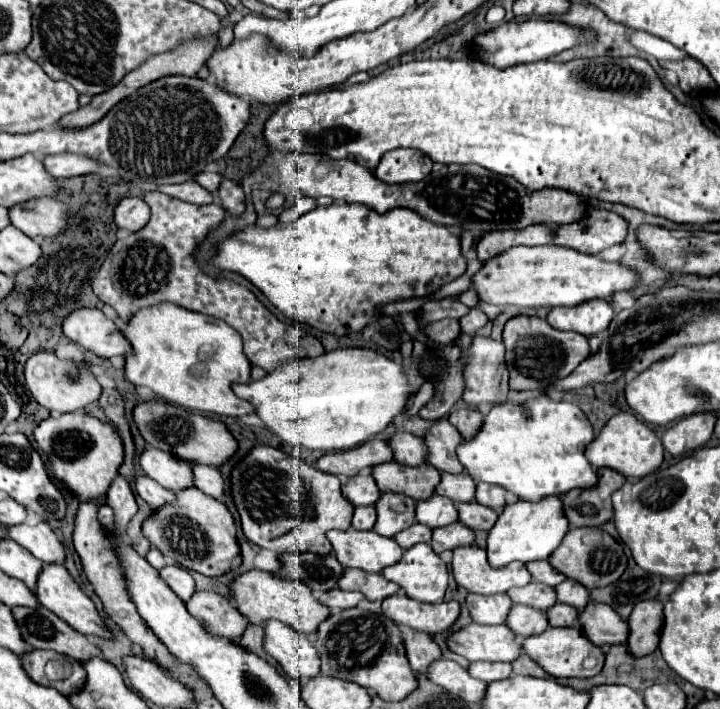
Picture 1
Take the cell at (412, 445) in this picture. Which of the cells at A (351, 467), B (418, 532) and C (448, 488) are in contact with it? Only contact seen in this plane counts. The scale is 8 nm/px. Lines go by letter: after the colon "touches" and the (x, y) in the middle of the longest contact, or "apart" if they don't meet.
A: touches (391, 449)
B: apart
C: apart

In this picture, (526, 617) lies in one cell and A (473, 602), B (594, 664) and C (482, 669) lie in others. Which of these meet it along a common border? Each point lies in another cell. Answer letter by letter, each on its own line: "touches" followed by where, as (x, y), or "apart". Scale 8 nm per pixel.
A: touches (508, 613)
B: touches (536, 634)
C: apart

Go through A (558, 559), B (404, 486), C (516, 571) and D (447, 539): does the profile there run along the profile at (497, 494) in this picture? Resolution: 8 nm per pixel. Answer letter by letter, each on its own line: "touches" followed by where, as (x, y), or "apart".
A: apart
B: apart
C: apart
D: apart

